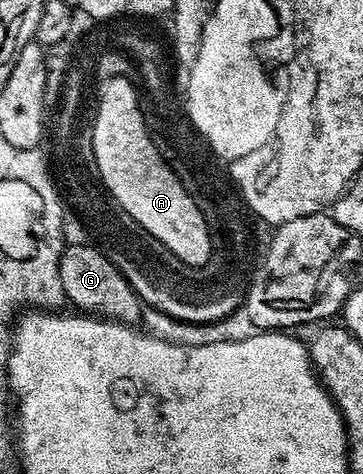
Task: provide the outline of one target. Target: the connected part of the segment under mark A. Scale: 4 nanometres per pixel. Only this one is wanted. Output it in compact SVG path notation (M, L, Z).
M123 75L105 79L99 84L99 103L93 121L92 144L98 161L100 182L170 253L174 253L191 267L203 267L211 257L211 239L206 221L195 204L194 198L183 187L174 169L167 163L159 146L147 131L140 108L140 97L135 82Z

